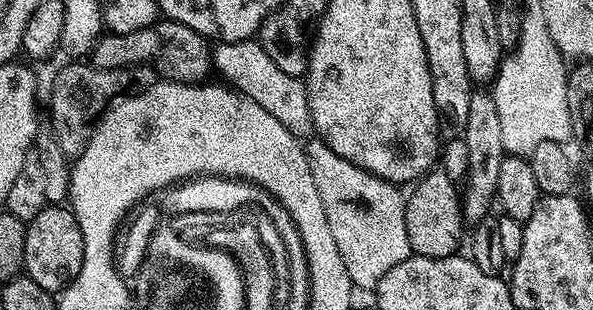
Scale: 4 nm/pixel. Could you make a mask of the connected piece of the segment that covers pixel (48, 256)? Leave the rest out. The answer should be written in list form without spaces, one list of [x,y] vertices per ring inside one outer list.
[[[48,204],[37,216],[26,223],[25,256],[23,270],[26,277],[33,279],[41,288],[52,292],[62,290],[81,272],[85,260],[85,240],[77,216],[63,204]]]

